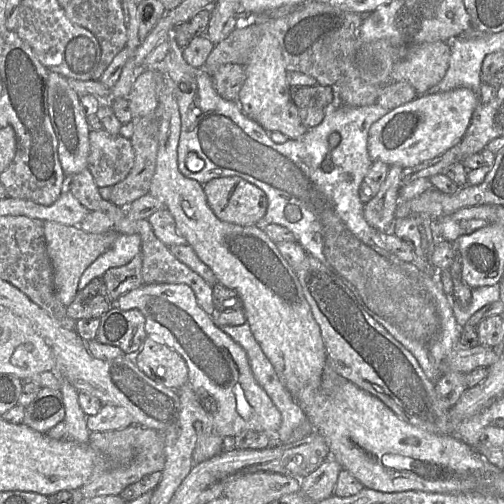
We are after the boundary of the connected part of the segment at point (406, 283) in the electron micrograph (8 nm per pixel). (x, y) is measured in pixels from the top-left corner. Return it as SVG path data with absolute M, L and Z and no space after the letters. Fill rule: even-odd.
M176 37L171 41L169 51L165 58L161 62L149 67L148 70L158 70L164 75L164 81L168 82L168 80L171 80L173 82L173 95L178 103L181 122L181 132L177 150L178 168L180 172L184 176L194 179L202 185L214 178L238 176L259 187L267 196L268 207L258 226L263 228L269 224L278 224L289 229L306 253L317 258L334 273L352 292L358 303L362 305L368 314L413 354L427 377L436 381L442 375L444 360L449 353L459 345L458 339L461 328L458 326L450 307L450 297L447 297L430 273L421 271L412 262L402 261L388 250L383 240L383 234L372 228L365 220L363 214L365 204L361 202L359 197L360 184L373 163L368 152L369 129L376 121L386 115L389 110L377 104L361 107L347 106L337 102L335 99L334 103L325 109L325 117L319 126L308 130L306 134L297 139L288 139L285 143L279 144L275 143L270 138L268 131L264 130L256 121L243 112L238 102L226 100L216 92L211 76L207 74L204 69L193 67L186 62L183 56L183 48L178 46ZM333 133L339 134L340 142L337 146L330 148L329 137Z

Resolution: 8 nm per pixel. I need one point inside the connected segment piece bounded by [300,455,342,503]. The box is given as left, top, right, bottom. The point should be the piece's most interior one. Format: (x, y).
(318, 485)

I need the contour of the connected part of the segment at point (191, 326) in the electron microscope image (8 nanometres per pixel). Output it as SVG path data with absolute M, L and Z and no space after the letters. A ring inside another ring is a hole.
M155 283L142 284L113 302L113 307L121 310L137 309L145 317L145 330L169 348L179 353L188 367L188 384L200 396L200 402L212 409L213 433L235 437L245 430L277 433L281 425L281 415L265 390L258 384L251 371L244 349L215 324L197 303L193 290L186 284Z

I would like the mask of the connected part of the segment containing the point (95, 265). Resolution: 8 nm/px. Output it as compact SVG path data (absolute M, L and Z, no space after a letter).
M121 234L116 237L111 248L101 254L82 274L78 291L83 290L94 278L115 267L128 264L141 251L141 237L138 234Z

